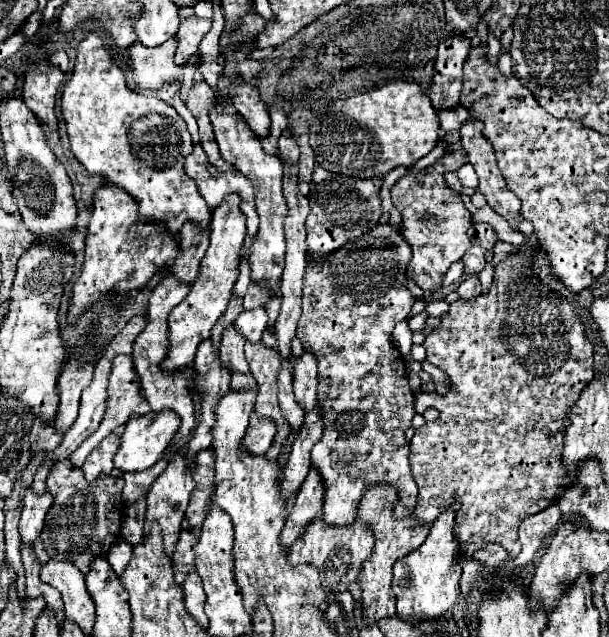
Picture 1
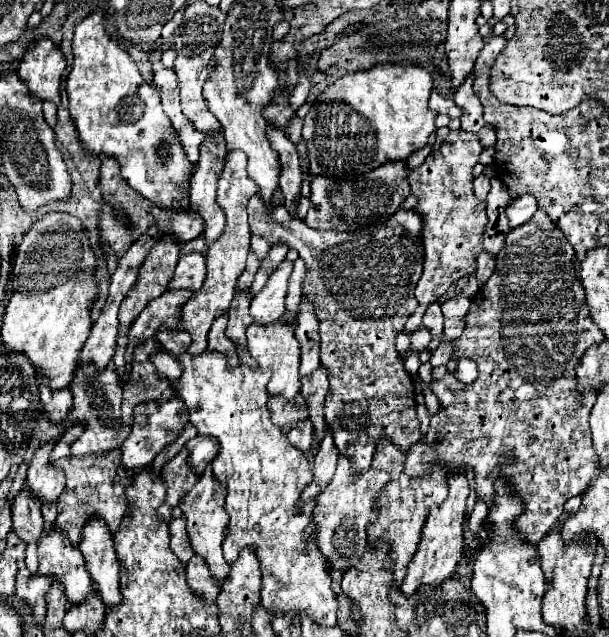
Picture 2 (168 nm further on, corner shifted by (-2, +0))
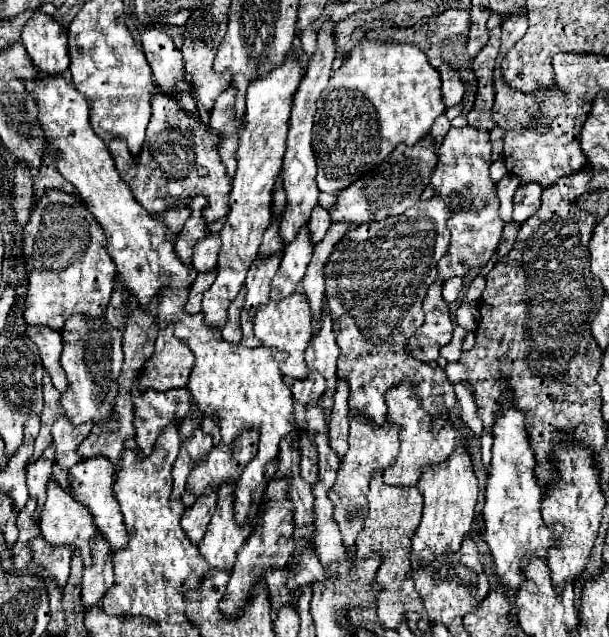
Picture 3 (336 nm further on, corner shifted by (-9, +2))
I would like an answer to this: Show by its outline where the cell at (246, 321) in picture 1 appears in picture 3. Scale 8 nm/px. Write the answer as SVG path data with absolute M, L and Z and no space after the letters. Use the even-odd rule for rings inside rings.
M303 226L297 232L297 236L283 250L281 266L271 284L271 300L287 298L287 296L291 296L291 292L297 290L299 282L305 276L307 264L311 262L311 252L313 252L311 230L307 226Z

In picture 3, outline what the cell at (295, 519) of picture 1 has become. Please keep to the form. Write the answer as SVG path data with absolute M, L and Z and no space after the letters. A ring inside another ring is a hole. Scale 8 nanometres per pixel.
M337 380L337 392L333 396L333 410L329 416L329 442L331 442L331 448L339 454L339 458L343 456L343 452L347 452L347 436L349 436L347 398L349 398L347 382Z

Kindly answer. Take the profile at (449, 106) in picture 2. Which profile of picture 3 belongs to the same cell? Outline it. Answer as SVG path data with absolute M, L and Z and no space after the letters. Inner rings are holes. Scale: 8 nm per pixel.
M441 64L437 70L439 70L441 82L443 82L443 86L441 86L443 102L445 102L447 108L449 108L449 106L455 106L455 104L461 102L461 98L463 98L463 92L465 92L465 90L463 90L463 82L461 82L457 70L451 68L449 64Z

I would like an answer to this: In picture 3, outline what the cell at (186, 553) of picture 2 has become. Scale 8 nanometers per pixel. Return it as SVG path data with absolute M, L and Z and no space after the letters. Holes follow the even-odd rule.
M209 490L203 496L199 496L197 502L183 514L181 526L193 544L197 544L205 536L209 520L215 514L215 506L217 506L217 492Z

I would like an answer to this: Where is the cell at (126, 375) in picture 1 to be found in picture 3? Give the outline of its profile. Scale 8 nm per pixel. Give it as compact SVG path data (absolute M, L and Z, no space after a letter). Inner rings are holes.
M169 324L165 330L159 330L159 336L155 340L155 352L145 362L145 372L139 378L139 386L155 390L185 388L193 364L193 352L183 340L175 338L173 324Z

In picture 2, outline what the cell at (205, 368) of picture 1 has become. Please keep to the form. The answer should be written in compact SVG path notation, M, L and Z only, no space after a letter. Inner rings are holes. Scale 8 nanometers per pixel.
M222 314L210 328L210 334L208 334L208 350L214 350L214 352L222 352L222 354L228 354L228 364L230 366L236 366L238 364L238 358L236 356L230 356L230 354L236 354L236 346L232 346L232 342L228 342L224 330L226 330L226 322L228 322L228 316Z

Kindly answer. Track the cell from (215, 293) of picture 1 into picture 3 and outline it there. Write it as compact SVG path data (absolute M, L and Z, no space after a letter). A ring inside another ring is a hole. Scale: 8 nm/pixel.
M291 48L283 60L283 64L275 66L269 74L257 76L251 80L247 88L247 112L245 124L241 128L239 148L237 148L237 172L233 178L231 190L231 210L227 214L227 222L221 228L221 252L217 262L217 280L205 292L203 312L205 320L211 326L221 328L227 322L227 308L239 294L245 284L245 274L251 262L257 256L259 244L263 240L263 232L271 226L273 218L273 190L281 172L285 140L289 130L289 116L293 106L293 96L305 76L303 66L297 60L295 50Z

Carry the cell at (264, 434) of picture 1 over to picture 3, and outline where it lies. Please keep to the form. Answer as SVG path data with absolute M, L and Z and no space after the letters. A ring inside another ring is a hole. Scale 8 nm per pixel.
M311 370L305 380L285 378L285 382L289 384L295 400L301 404L315 404L325 392L325 378L319 376L319 372L315 370Z

